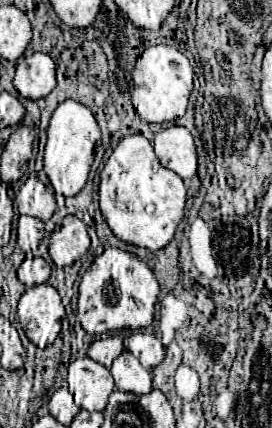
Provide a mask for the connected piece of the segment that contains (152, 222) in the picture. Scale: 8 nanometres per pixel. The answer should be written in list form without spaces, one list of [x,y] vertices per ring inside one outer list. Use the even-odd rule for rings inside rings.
[[[130,135],[124,137],[108,157],[100,173],[98,199],[108,227],[120,241],[158,251],[174,239],[176,227],[184,217],[186,187],[174,171],[160,165],[152,143],[144,135]]]

